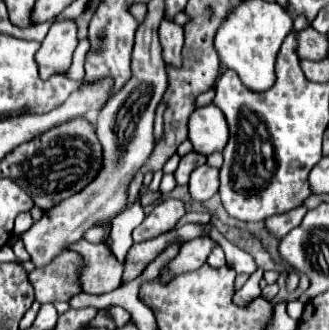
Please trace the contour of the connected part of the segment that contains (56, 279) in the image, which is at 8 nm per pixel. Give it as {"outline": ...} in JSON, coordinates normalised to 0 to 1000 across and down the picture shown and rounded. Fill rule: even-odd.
{"outline":[[[201,761],[176,773],[146,809],[103,815],[91,827],[91,858],[103,870],[109,912],[213,912],[225,894],[249,888],[249,864],[237,852],[237,809],[249,809],[249,773],[237,773],[231,761]]]}

